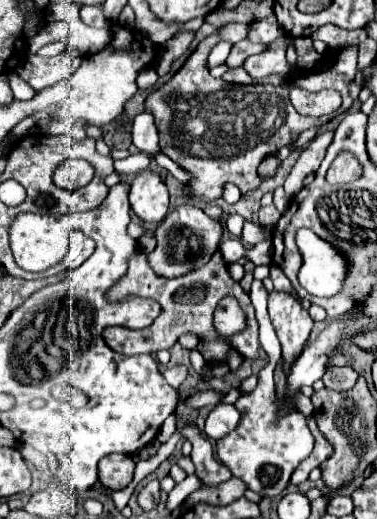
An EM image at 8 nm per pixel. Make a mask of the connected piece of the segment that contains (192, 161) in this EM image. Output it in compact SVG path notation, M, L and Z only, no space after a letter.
M228 24L220 30L220 34L206 36L198 48L188 56L184 66L158 90L150 92L144 110L150 112L156 120L156 128L160 134L160 150L170 156L182 170L186 170L192 178L186 186L186 194L190 198L210 202L220 198L222 182L226 176L234 176L234 182L240 184L240 190L250 194L260 186L256 168L264 160L264 156L276 154L280 148L290 144L298 134L308 128L322 128L334 116L342 114L352 106L352 98L346 92L346 84L356 76L356 56L358 46L344 48L334 62L330 72L308 73L294 80L299 87L311 92L319 92L326 88L338 90L342 97L342 105L330 116L324 118L306 118L300 116L288 98L288 86L272 86L272 84L252 84L252 86L234 86L224 80L216 80L208 72L208 54L212 46L220 40L240 42L248 34L248 26L244 24Z

